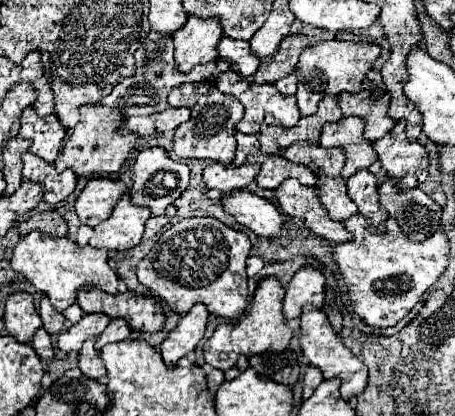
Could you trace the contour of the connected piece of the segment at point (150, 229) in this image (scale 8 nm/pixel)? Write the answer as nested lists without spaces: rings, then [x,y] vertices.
[[[152,215],[152,217],[146,221],[144,239],[150,239],[152,235],[156,235],[156,231],[160,231],[168,221],[170,221],[170,217],[168,217],[168,215],[162,215],[162,217],[154,217],[154,215]]]

